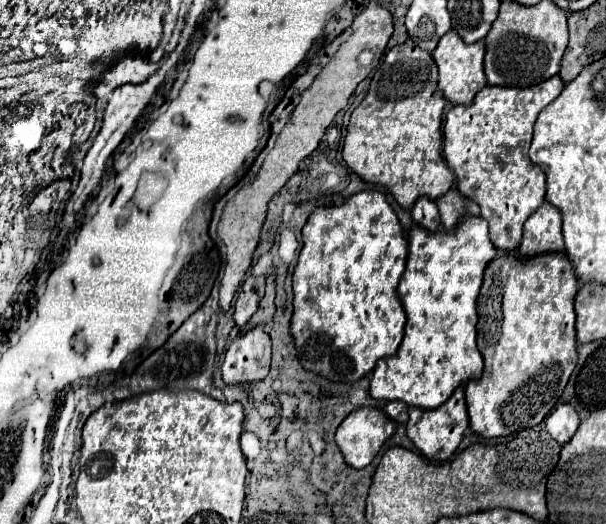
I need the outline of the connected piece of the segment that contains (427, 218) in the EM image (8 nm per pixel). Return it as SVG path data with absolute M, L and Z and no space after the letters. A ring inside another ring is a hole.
M422 196L416 200L416 204L412 206L412 218L416 224L428 228L428 230L438 230L440 228L440 216L438 216L438 208L434 204L434 200Z

